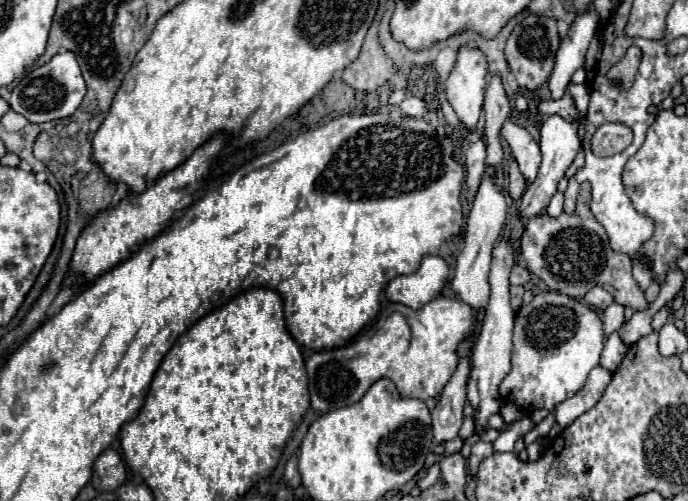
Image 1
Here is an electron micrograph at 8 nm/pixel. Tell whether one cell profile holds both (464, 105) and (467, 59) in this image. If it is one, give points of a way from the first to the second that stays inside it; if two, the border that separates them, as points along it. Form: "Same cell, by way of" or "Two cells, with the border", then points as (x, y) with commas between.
Same cell, by way of (467, 96)

